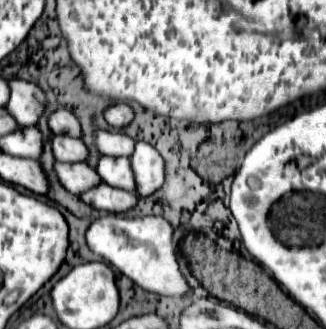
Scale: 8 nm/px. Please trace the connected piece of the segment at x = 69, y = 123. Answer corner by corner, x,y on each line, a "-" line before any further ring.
66,108
54,110
50,114
50,118
48,118
48,126
50,126
50,130
54,134
68,134
68,136
76,136
76,138
82,136
78,118
70,110
66,110

